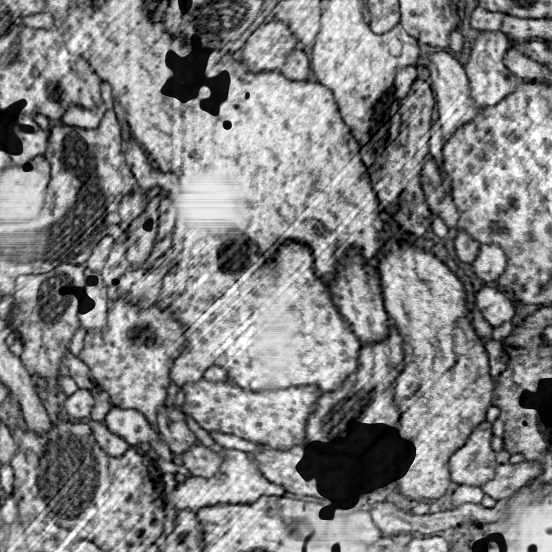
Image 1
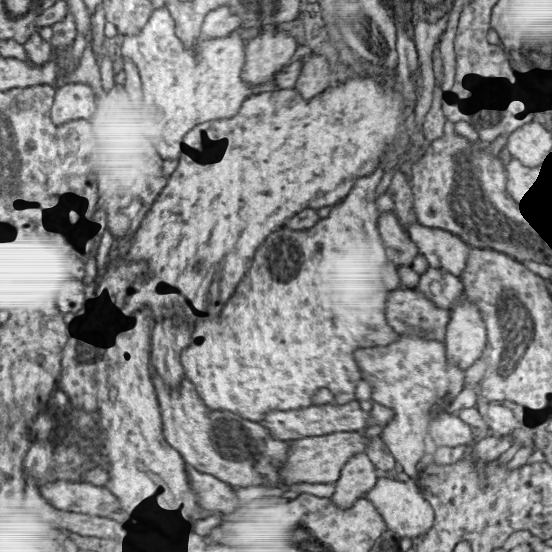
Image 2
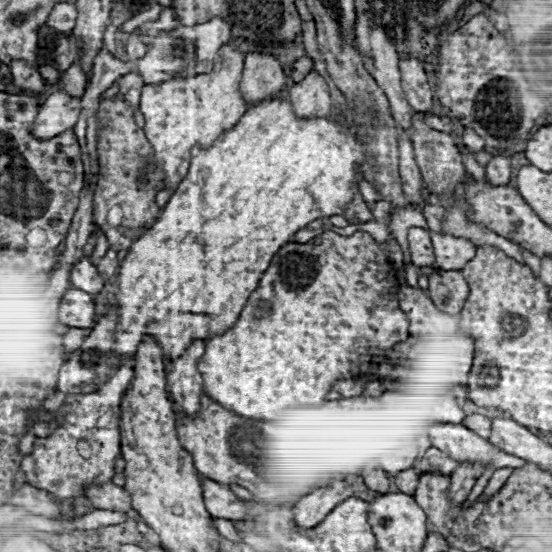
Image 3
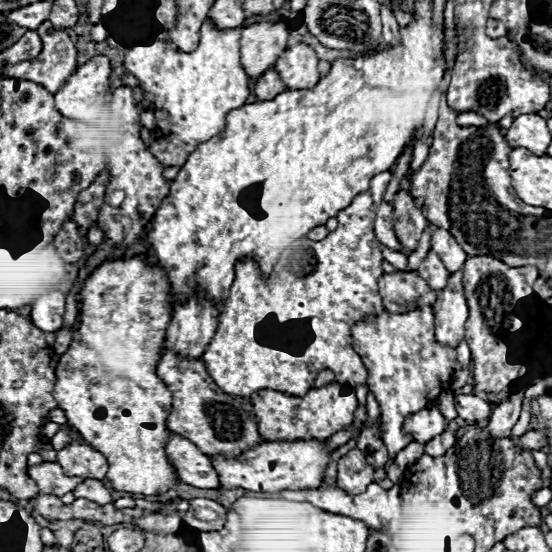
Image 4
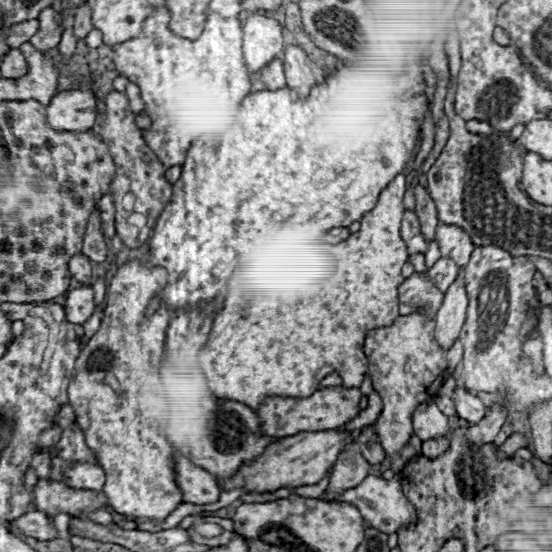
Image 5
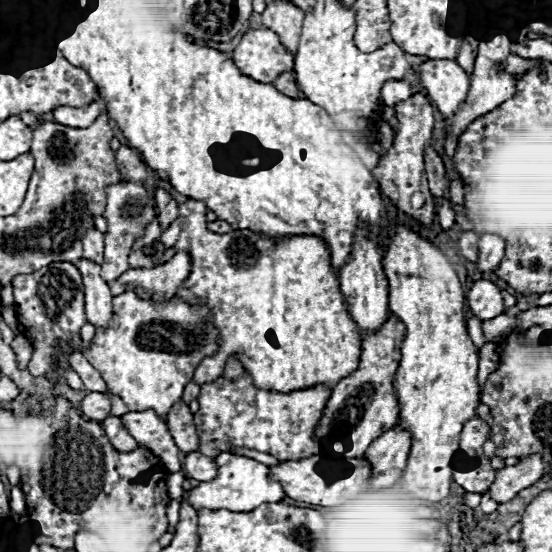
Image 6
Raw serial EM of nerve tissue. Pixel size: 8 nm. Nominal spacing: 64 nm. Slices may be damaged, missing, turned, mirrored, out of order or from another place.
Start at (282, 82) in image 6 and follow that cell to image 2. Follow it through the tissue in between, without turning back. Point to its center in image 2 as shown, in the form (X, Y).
(286, 79)

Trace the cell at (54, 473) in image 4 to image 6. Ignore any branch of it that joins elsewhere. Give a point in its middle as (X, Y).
(509, 480)

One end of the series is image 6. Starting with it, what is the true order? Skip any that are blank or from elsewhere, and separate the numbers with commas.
6, 1, 4, 5, 2, 3

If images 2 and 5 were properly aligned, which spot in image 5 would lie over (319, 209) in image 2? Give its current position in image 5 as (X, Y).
(348, 225)

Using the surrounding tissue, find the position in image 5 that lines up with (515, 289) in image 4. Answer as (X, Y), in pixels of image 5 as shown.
(514, 279)

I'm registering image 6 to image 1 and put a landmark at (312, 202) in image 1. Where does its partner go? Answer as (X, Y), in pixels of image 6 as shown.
(321, 203)

